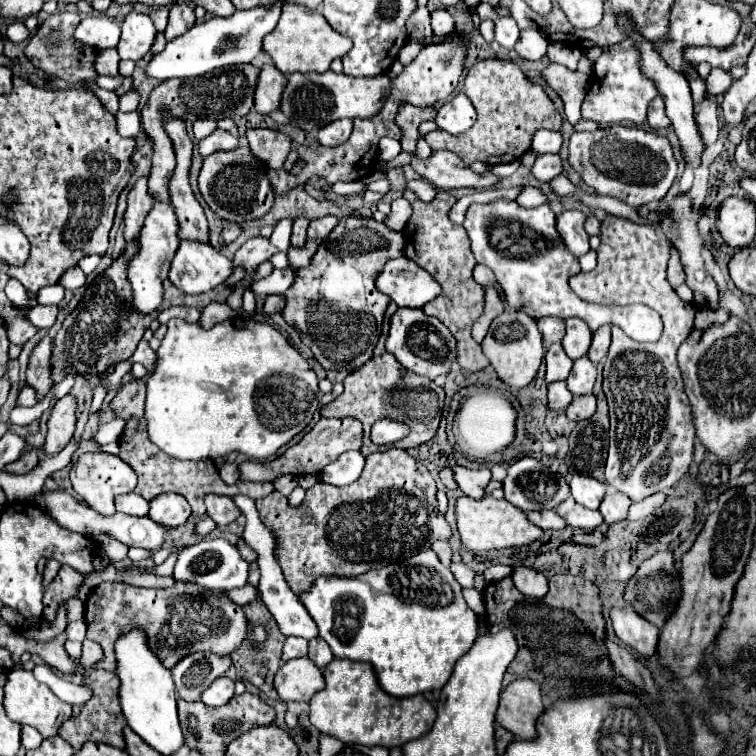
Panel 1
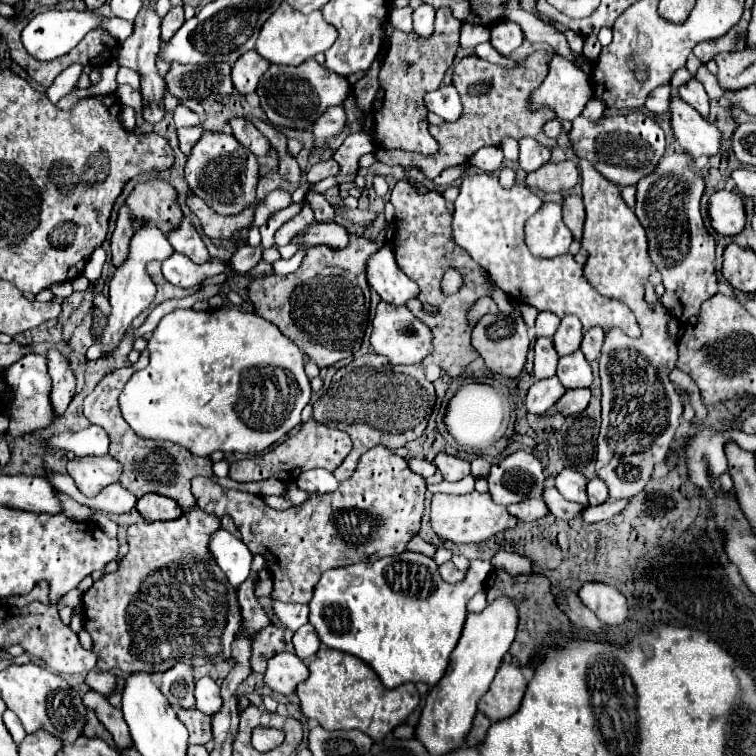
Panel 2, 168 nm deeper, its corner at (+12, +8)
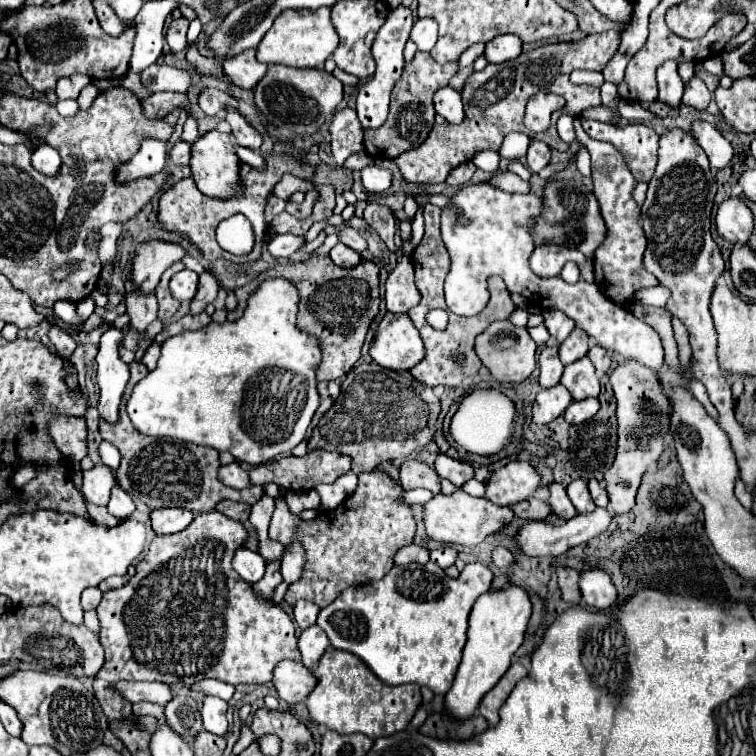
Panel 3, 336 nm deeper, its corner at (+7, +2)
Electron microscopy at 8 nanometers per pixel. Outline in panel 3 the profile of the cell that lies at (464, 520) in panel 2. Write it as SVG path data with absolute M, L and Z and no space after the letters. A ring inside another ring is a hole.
M457 489L451 495L439 493L423 505L423 523L425 523L427 535L445 545L465 545L465 547L479 545L487 535L509 525L511 519L513 519L513 511L509 507L493 505L491 501L487 501L483 497L481 499L471 497L471 495L463 493L461 489Z

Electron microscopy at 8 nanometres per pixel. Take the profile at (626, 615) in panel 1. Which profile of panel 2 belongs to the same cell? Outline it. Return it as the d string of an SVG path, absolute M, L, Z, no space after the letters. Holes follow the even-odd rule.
M584 583L578 597L606 625L616 627L616 625L622 625L628 619L628 601L614 585Z

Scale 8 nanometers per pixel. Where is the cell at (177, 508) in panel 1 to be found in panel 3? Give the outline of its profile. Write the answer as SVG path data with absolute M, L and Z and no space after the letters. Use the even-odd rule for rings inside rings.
M157 509L151 513L153 531L157 535L173 535L187 529L193 521L193 513L187 509Z

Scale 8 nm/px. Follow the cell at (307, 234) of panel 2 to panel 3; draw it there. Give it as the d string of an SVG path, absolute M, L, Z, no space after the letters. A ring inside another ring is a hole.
M337 243L333 249L331 249L331 259L335 265L339 267L345 267L345 269L351 269L355 267L359 261L361 261L361 255L349 247L345 247L343 243Z

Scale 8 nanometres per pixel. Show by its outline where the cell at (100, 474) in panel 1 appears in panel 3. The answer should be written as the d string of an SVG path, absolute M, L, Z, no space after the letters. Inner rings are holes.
M93 467L89 471L83 471L83 485L81 491L87 501L93 505L107 505L109 493L115 485L115 473L109 467Z

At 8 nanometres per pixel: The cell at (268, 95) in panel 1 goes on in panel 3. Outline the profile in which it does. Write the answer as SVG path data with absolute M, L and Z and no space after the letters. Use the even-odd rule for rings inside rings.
M247 49L237 57L229 57L229 61L223 61L223 69L225 75L243 89L253 89L267 71L267 67L255 59L255 49Z

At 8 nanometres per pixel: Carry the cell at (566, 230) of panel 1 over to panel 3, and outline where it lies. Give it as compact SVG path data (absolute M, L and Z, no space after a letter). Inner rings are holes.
M547 243L547 245L535 247L535 251L531 255L531 269L539 277L555 277L561 273L561 269L567 261L577 263L583 281L593 283L593 263L589 263L581 251L569 249L565 245Z

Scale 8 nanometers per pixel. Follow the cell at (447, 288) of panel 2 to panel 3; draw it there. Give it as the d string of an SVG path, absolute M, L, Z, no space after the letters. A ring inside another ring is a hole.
M467 183L449 199L449 205L441 213L441 235L451 255L451 271L444 282L447 307L459 317L481 313L490 298L487 280L491 275L499 275L511 293L521 293L531 305L537 305L543 311L559 309L567 317L573 317L577 327L581 327L593 343L651 369L661 369L663 345L655 329L609 301L595 283L577 281L575 285L569 285L561 277L543 279L531 271L529 257L535 245L529 229L541 211L543 199L539 195L505 193L487 183ZM457 217L465 217L467 225L461 225Z

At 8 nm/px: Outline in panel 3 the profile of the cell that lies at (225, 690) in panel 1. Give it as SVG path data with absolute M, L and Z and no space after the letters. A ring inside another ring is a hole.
M205 697L203 699L203 709L201 709L201 717L203 717L203 729L213 733L213 735L219 735L223 737L227 733L227 703L217 699L217 697Z

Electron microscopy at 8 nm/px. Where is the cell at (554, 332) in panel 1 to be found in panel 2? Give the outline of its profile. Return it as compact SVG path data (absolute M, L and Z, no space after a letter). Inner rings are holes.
M540 311L536 317L536 337L552 337L560 325L560 319L550 311Z

